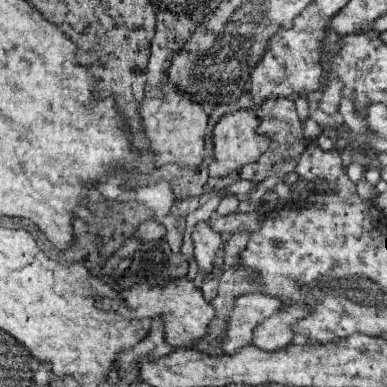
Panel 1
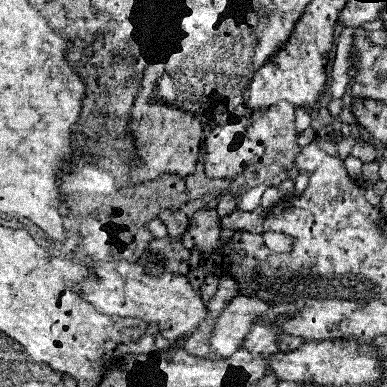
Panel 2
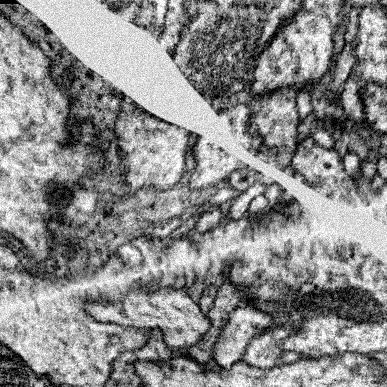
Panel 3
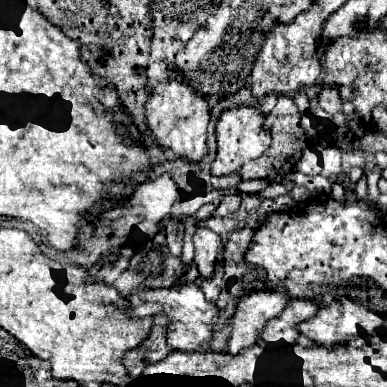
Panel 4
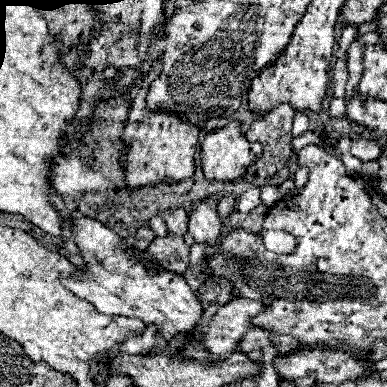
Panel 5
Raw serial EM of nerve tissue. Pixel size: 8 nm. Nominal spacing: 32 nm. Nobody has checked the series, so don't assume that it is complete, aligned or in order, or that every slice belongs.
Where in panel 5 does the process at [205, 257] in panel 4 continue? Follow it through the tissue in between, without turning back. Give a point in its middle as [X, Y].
[205, 224]

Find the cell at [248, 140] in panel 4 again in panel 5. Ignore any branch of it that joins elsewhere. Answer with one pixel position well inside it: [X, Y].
[226, 154]

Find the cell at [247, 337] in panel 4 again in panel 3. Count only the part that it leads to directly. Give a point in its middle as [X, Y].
[242, 325]

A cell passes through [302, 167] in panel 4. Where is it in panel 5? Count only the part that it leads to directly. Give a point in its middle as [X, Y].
[338, 291]

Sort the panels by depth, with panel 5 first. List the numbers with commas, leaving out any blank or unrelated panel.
5, 2, 3, 1, 4

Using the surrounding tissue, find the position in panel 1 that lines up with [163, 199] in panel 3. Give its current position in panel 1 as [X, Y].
[185, 180]

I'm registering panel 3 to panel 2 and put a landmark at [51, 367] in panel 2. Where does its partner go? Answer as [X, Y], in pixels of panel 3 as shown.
[49, 379]

